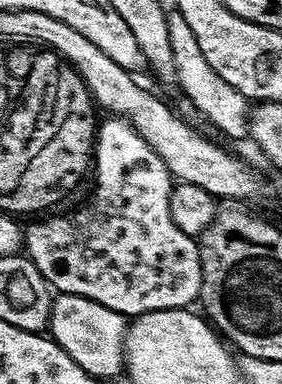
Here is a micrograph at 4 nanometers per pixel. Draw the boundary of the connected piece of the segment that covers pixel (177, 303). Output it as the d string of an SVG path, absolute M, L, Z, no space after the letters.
M108 119L112 121L108 121L99 126L98 136L94 142L94 173L96 169L96 181L100 186L96 189L96 194L92 197L92 202L88 205L88 214L85 217L80 217L76 221L76 225L80 229L84 229L84 234L81 235L80 241L64 241L64 221L60 217L48 217L45 216L43 219L45 221L40 221L37 225L27 226L26 229L26 255L32 260L33 263L38 267L38 271L42 271L42 275L45 279L47 279L49 285L52 286L53 290L56 293L73 293L74 295L82 295L86 299L94 299L98 303L102 303L102 307L110 307L110 311L118 311L123 315L126 319L135 319L143 315L143 313L149 313L150 311L166 311L167 309L183 309L185 307L191 306L193 302L197 300L200 296L200 284L202 283L202 267L200 266L200 247L199 244L193 238L186 236L183 231L180 230L178 226L174 223L174 219L170 219L170 195L172 194L172 190L174 188L174 178L171 173L168 172L168 168L166 167L166 163L162 163L162 159L152 150L150 147L150 143L146 143L146 139L142 139L142 135L138 135L138 131L134 128L133 125L129 125L127 121L123 119Z

